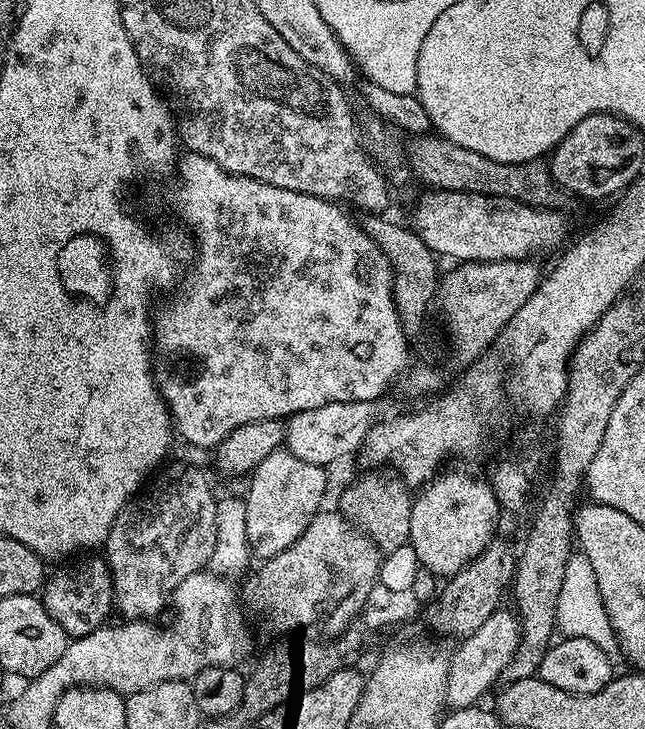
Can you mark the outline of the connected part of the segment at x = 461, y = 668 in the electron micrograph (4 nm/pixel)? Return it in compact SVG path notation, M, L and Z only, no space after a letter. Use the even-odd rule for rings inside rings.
M497 609L470 637L463 639L456 652L449 659L447 703L453 709L471 708L476 700L492 683L501 679L503 672L513 660L520 644L522 645L522 624L513 611Z

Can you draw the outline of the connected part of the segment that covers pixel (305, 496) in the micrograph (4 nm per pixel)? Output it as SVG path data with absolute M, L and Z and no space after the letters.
M277 450L263 459L251 473L244 501L247 506L247 540L255 557L265 560L277 556L305 532L306 526L321 509L326 490L325 472L321 465L299 459L290 451Z

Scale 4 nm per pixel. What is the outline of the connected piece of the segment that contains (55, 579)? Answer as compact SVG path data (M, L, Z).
M96 554L89 556L92 556L89 560L80 560L69 568L60 568L53 576L51 573L45 579L42 589L44 609L70 638L85 636L95 628L105 627L109 619L107 616L114 612L116 591L112 585L112 571L108 569L107 559L100 557L99 560Z

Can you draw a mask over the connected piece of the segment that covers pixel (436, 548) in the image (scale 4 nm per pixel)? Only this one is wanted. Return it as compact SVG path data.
M444 470L429 484L423 485L422 491L412 501L410 514L410 538L408 544L417 554L419 567L433 572L437 578L449 578L474 562L480 554L487 550L497 535L496 523L502 517L502 509L495 498L491 483L472 472L448 472Z

